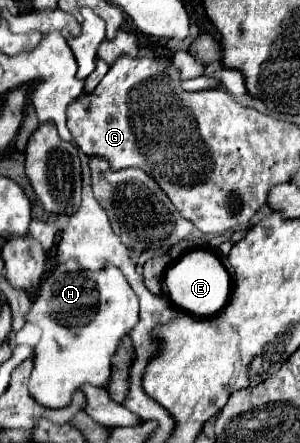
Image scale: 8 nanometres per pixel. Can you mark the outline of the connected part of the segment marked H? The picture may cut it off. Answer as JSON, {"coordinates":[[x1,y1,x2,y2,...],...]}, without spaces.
{"coordinates":[[76,260,56,264,42,280,26,322,42,328,42,338,34,346,34,368,30,374,30,394,46,408,64,408,74,390,84,382,106,386,110,378,110,360,124,334,138,322,138,298,122,272,106,264,98,272,72,268]]}

